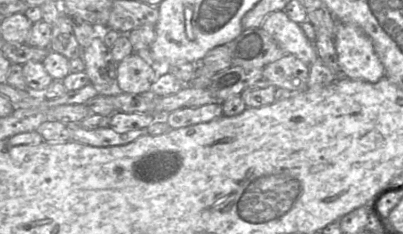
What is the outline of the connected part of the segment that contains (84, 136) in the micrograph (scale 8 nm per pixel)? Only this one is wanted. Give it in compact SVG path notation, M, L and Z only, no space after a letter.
M76 123L65 124L69 126L71 140L95 147L126 145L147 133L146 129L119 133L110 126L98 129L84 129Z

